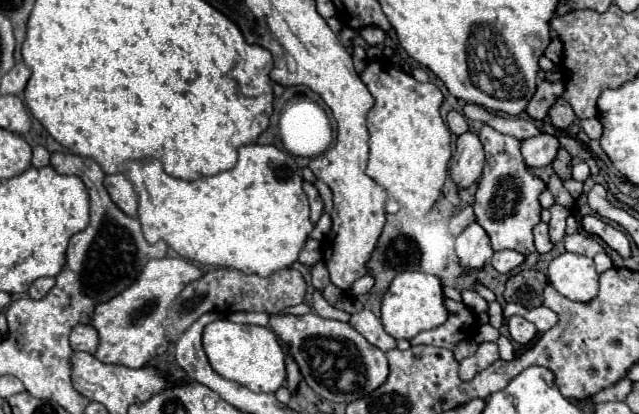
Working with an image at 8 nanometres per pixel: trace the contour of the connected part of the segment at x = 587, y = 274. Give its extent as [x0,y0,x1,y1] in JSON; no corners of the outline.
[549,252,599,302]

